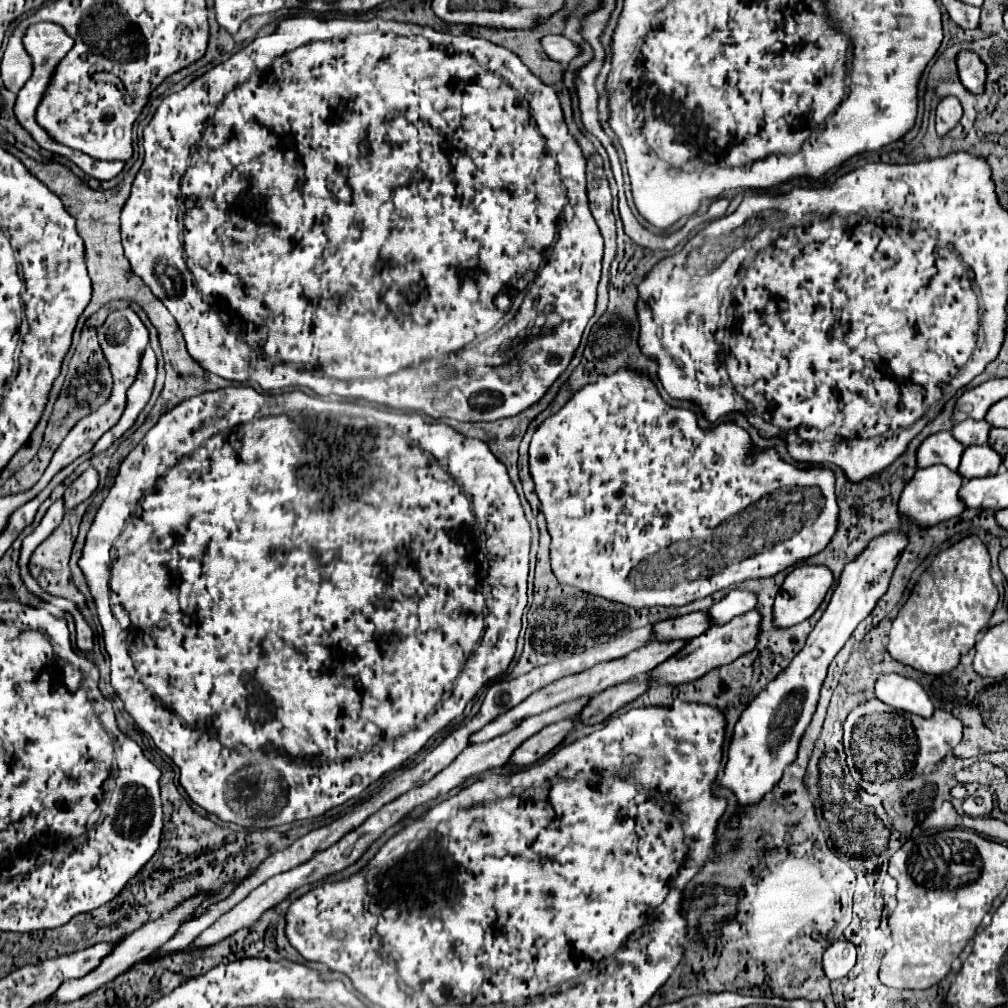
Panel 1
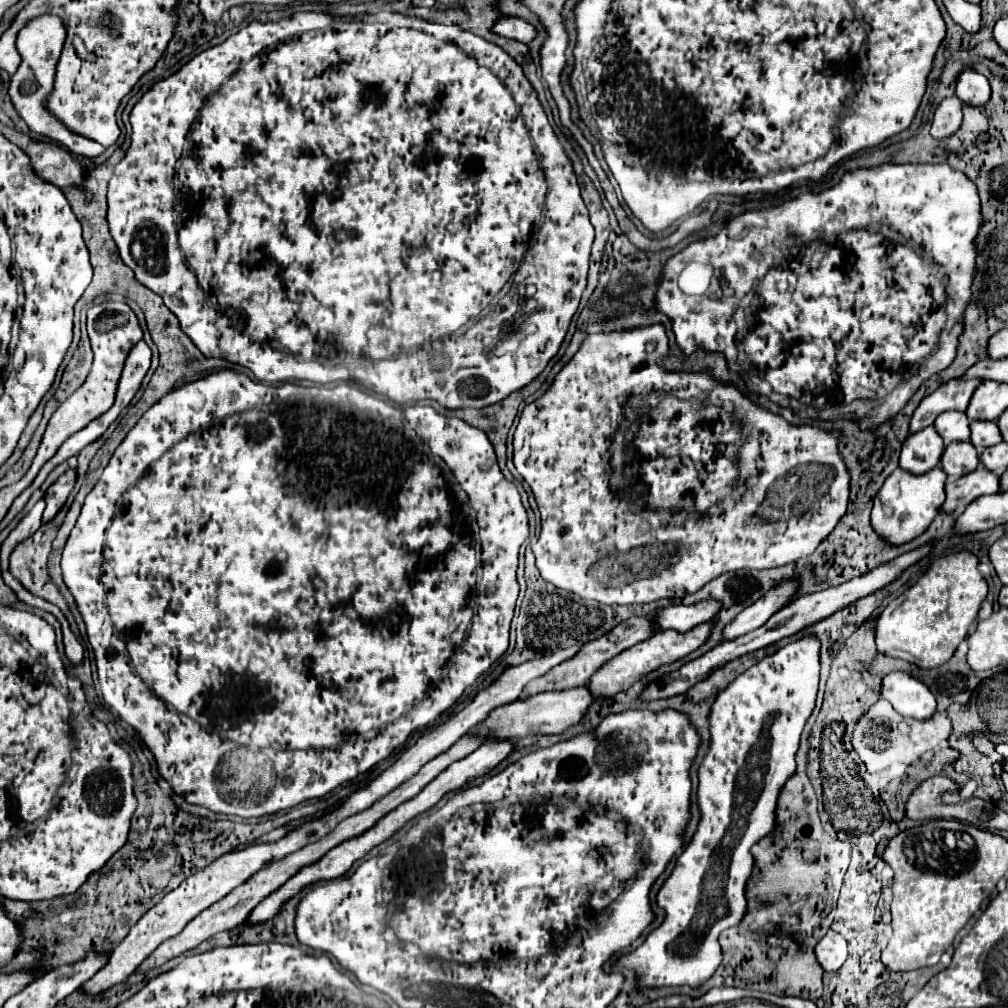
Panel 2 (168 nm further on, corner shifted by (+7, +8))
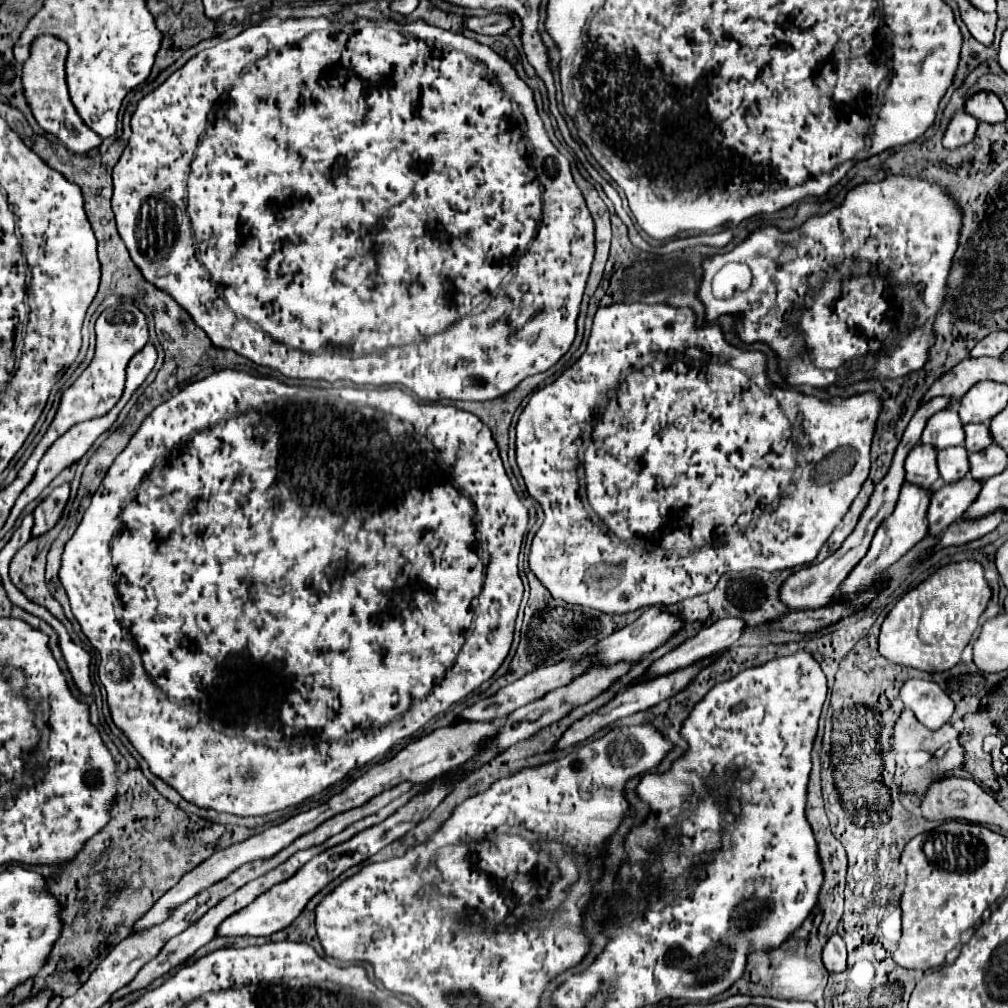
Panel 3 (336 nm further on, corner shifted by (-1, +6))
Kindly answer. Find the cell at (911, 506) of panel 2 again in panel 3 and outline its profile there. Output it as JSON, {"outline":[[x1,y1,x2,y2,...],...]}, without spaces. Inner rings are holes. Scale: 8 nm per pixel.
{"outline":[[905,483,905,487,901,487,901,495,897,499,895,511,889,515,889,519,885,519,885,523,881,523,881,527,877,529,877,533,871,541,867,555,841,581,841,587,837,589,837,595,833,595,833,597,849,597,853,593,865,591,869,585,873,585,873,581,879,573,889,569,895,561,899,561,913,545,917,545,927,535,925,511,929,507,929,495,931,495,931,491,921,491,921,487,909,487,909,483]]}

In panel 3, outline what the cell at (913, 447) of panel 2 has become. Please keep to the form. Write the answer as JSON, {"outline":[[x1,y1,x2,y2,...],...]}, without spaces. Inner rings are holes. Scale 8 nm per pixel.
{"outline":[[917,445,905,459,905,481,931,491,937,479,937,451,933,447]]}

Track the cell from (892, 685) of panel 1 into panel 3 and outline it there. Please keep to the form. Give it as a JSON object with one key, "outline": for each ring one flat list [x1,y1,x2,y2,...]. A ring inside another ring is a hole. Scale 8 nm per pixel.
{"outline":[[909,679,901,687,901,699,931,731,945,725,955,711,955,703,935,681]]}

